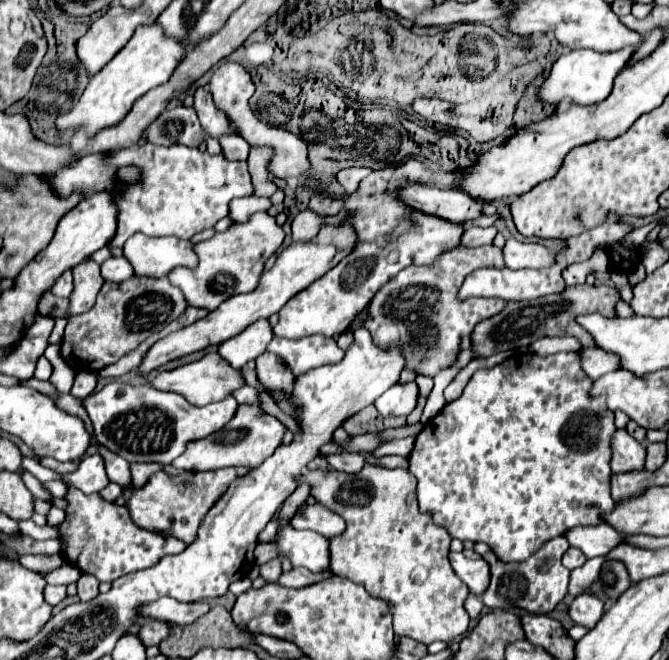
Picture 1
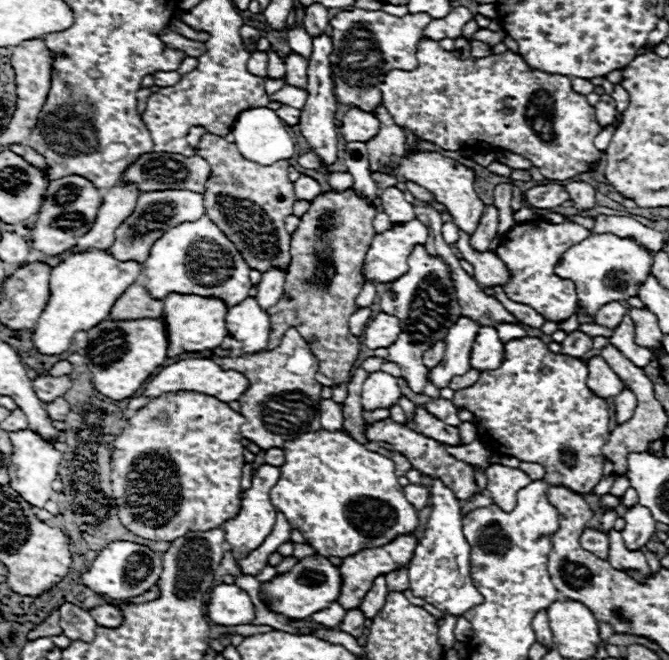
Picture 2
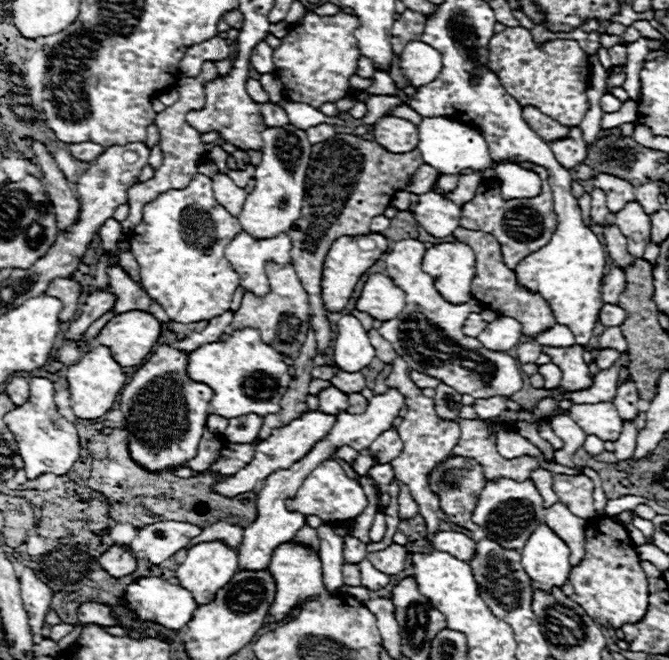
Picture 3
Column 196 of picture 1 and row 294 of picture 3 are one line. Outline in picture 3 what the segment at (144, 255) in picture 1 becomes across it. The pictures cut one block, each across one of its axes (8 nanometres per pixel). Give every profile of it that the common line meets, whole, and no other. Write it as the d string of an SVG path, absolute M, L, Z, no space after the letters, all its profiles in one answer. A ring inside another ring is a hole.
M242 230L228 244L226 256L240 274L240 286L250 292L256 292L256 296L264 296L264 292L268 292L264 262L274 260L276 264L286 264L290 262L290 250L292 240L286 232L280 232L274 238L256 240Z

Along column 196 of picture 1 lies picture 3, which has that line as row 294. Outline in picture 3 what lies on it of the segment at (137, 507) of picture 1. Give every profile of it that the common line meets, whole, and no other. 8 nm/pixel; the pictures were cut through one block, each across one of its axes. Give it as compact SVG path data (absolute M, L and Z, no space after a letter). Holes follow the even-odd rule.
M456 228L452 236L454 236L456 242L468 244L474 250L474 256L476 256L476 276L472 280L472 298L482 302L484 308L494 310L496 314L512 316L512 318L520 320L520 324L524 328L524 336L536 338L542 330L552 328L556 324L556 318L554 318L552 310L548 308L548 304L540 296L532 296L530 292L516 286L516 276L502 262L500 244L494 240L494 236L478 232L478 230L468 230L468 228Z

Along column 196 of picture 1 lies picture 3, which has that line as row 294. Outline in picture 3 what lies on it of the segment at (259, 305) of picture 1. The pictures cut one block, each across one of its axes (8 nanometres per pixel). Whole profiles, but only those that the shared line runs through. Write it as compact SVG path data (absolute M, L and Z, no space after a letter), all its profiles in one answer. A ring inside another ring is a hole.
M364 234L364 236L342 236L332 242L322 270L322 302L328 312L340 312L358 282L358 278L388 250L388 240L382 234Z

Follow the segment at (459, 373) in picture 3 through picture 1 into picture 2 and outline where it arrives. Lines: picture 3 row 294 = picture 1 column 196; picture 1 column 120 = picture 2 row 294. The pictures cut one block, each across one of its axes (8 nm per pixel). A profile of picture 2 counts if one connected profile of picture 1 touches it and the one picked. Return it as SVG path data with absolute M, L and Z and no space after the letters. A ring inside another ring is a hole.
M416 244L412 256L408 258L408 272L392 282L392 288L386 290L380 298L382 312L396 316L400 320L402 332L398 334L396 342L388 346L388 360L396 362L402 370L402 378L406 380L408 388L416 394L424 390L428 368L422 362L422 356L432 344L444 340L450 326L462 316L462 308L456 298L456 288L452 284L450 268L446 266L442 256L432 256L426 252L424 244Z

